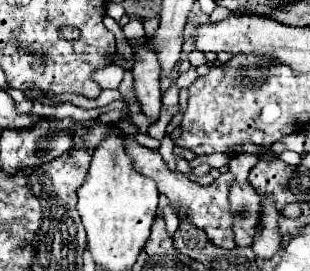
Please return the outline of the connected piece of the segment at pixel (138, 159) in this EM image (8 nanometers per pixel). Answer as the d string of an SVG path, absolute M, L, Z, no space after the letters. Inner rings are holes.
M124 136L124 142L126 142L126 152L134 158L136 170L142 172L144 176L152 178L158 184L160 194L166 194L172 204L178 204L184 210L188 210L188 218L186 218L188 222L192 222L196 228L204 230L214 246L218 246L218 248L234 248L236 246L234 232L232 232L234 214L230 212L230 204L228 204L228 190L230 190L230 184L234 184L234 176L230 176L230 172L222 174L210 186L200 186L200 184L192 182L188 176L184 176L182 172L170 172L158 152L136 144L134 138Z

